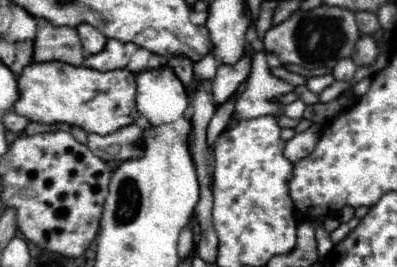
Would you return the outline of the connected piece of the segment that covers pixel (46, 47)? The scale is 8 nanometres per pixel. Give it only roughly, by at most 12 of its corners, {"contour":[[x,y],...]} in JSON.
{"contour":[[38,20],[34,62],[82,66],[80,38],[72,28]]}

